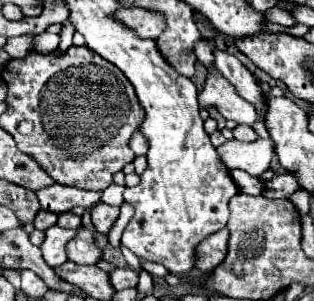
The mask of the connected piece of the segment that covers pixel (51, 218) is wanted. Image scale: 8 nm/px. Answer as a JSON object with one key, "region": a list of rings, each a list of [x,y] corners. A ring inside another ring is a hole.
{"region":[[[40,210],[40,212],[36,214],[36,218],[34,218],[34,228],[36,228],[36,230],[48,230],[50,226],[54,226],[54,224],[56,224],[56,220],[58,220],[58,216],[56,216],[56,214]]]}

